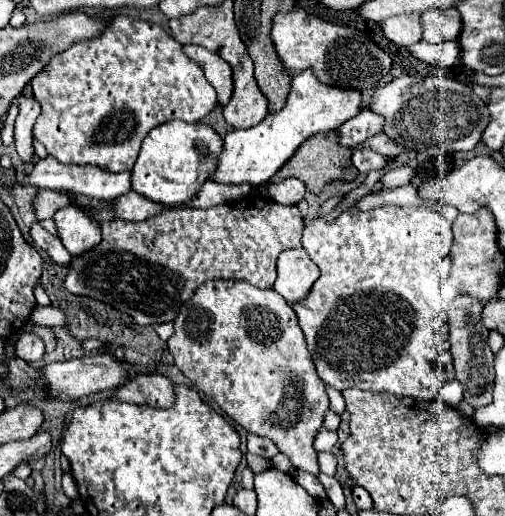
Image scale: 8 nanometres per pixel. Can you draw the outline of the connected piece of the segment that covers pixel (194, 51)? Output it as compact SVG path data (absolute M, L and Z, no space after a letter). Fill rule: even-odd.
M188 45L188 47L184 47L184 53L202 67L206 79L210 81L210 85L218 93L218 105L224 107L232 95L232 69L230 69L230 65L226 65L224 59L220 59L216 53L206 51L204 47Z

